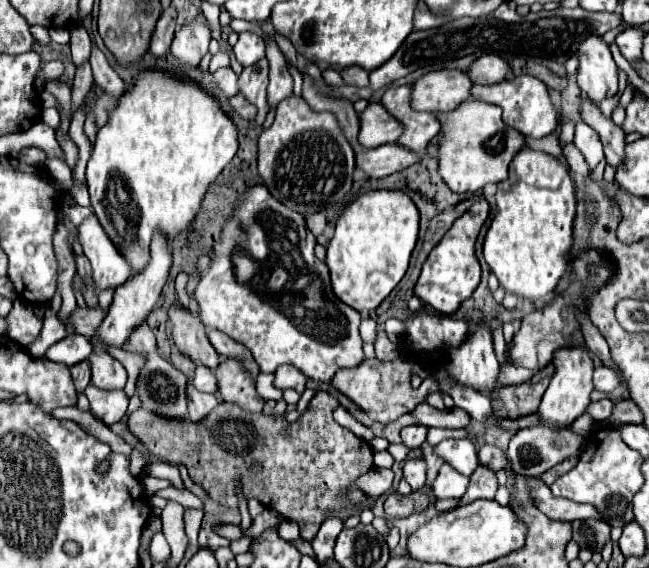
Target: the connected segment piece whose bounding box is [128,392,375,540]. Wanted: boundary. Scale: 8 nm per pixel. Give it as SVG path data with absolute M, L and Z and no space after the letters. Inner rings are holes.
M317 392L309 406L314 410L292 424L282 416L248 412L232 402L220 402L200 422L172 420L138 408L130 414L128 428L148 452L182 462L190 470L190 478L220 506L238 508L238 478L246 500L256 498L282 518L298 522L302 538L312 540L330 512L346 520L352 514L361 514L364 508L371 509L375 500L352 488L352 482L372 468L372 448L334 422L332 412L338 398L330 392ZM252 464L260 464L260 470L252 472Z

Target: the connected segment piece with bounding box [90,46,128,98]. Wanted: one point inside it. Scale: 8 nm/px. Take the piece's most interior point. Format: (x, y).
(104, 74)

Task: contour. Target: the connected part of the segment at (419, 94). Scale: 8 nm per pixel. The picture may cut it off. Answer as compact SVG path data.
M436 70L412 84L412 108L418 112L450 112L470 98L472 82L462 70Z

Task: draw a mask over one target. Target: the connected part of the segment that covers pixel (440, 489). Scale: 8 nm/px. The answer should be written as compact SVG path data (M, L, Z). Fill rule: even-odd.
M444 462L438 472L438 478L432 484L432 490L438 500L440 498L460 498L466 492L468 482L470 482L468 476L462 476L458 470L454 470L450 464Z

